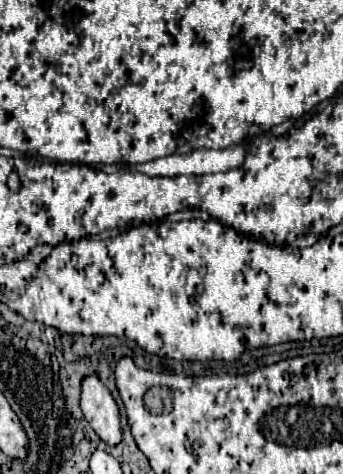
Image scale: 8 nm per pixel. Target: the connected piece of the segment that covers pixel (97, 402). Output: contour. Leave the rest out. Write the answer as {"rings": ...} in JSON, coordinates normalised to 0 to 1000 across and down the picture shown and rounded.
{"rings":[[[251,795],[239,804],[233,859],[262,901],[309,939],[332,943],[356,930],[350,863],[286,795]]]}

